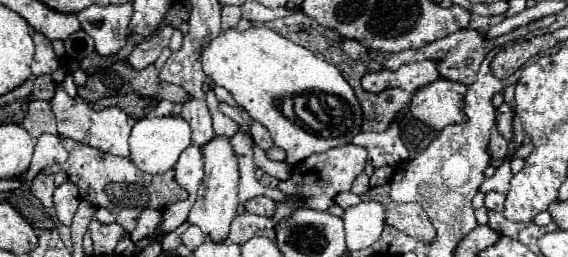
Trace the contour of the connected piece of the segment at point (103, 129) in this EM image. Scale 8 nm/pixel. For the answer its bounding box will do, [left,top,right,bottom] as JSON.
[51,87,131,157]

